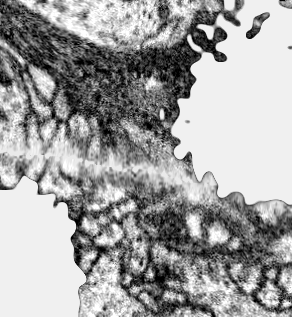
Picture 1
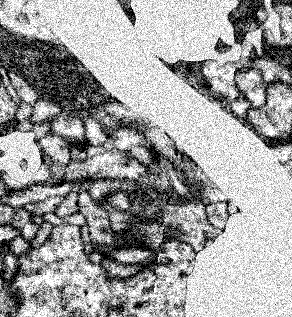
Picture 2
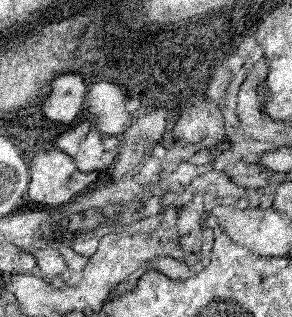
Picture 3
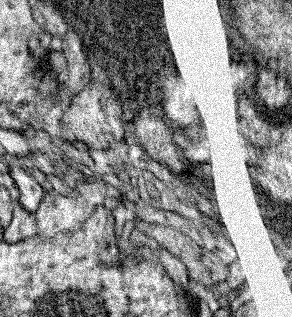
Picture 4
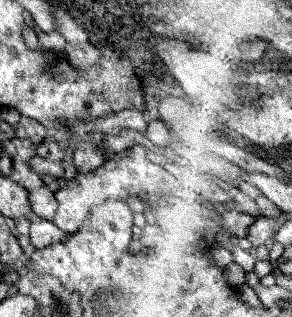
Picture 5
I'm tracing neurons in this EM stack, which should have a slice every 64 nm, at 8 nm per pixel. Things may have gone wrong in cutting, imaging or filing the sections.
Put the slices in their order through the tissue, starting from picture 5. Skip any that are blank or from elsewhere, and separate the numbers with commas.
5, 4, 3, 1, 2

